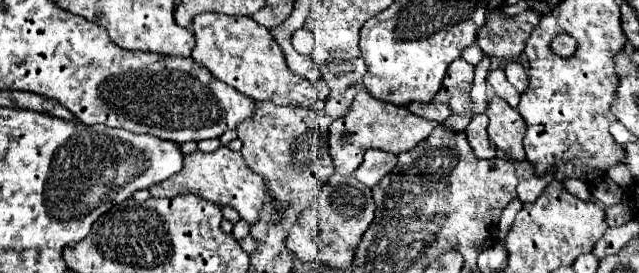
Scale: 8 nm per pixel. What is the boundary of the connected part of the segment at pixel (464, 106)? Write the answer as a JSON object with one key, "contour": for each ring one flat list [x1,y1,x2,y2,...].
{"contour":[[463,58,455,60,449,66,447,76,443,78,439,92,435,94,435,102,449,104,453,114,465,114,465,116,473,118,475,110,471,108,471,100,469,100,469,92,473,88,473,78,475,78,475,68,469,62,465,62]]}

